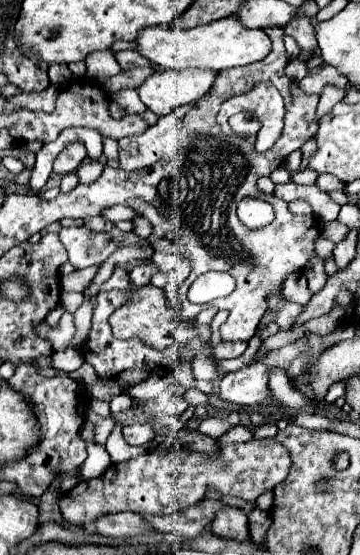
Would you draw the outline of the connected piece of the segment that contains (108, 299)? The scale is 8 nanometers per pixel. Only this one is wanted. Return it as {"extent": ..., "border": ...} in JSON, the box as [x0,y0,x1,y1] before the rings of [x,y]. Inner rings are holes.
{"extent":[80,290,170,387],"border":[[[122,290],[101,292],[98,295],[98,305],[94,309],[92,329],[88,333],[88,341],[80,347],[80,351],[84,355],[84,361],[90,363],[90,365],[94,365],[96,373],[102,379],[118,379],[118,381],[122,381],[122,387],[136,385],[136,383],[148,379],[154,373],[162,373],[162,369],[166,369],[166,363],[168,363],[166,357],[170,355],[168,351],[152,349],[152,347],[140,343],[138,339],[120,341],[120,339],[112,337],[112,331],[110,331],[110,325],[108,325],[108,317],[110,317],[110,313],[114,313],[116,309],[120,309],[128,301],[128,297],[129,291]]]}

